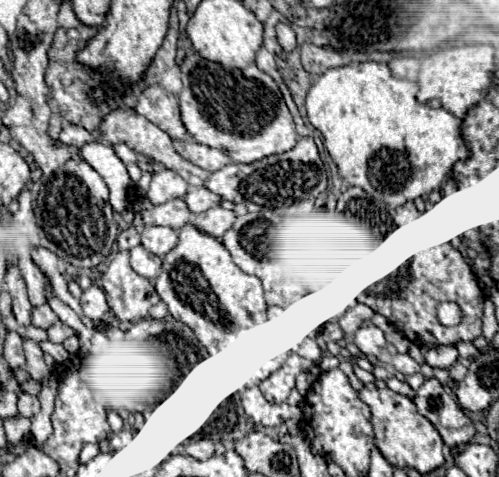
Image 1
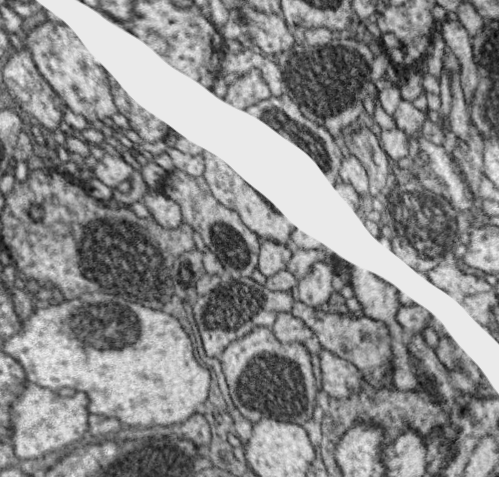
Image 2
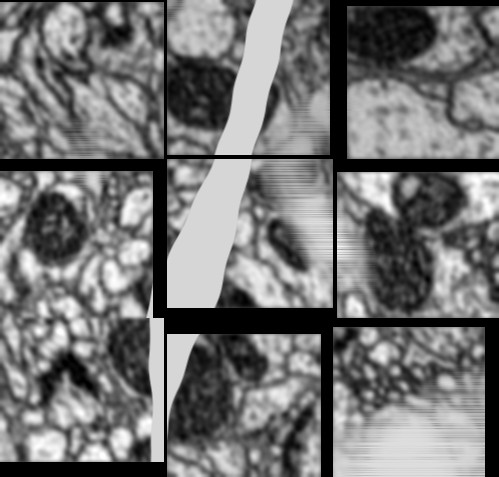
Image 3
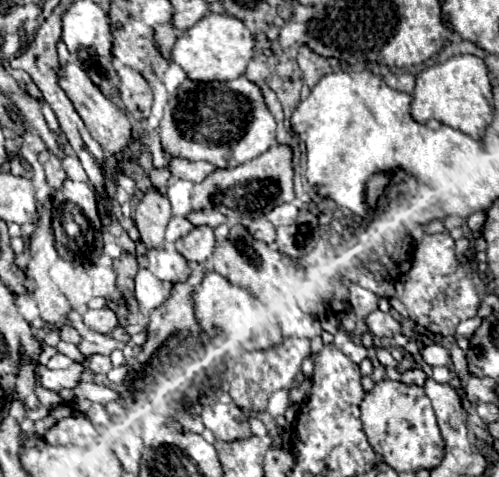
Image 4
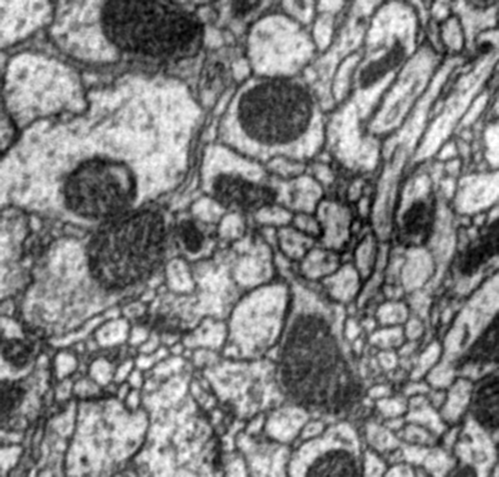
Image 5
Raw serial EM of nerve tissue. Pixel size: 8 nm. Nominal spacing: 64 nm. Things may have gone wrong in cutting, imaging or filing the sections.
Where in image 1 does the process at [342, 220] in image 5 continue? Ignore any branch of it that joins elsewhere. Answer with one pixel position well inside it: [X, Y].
[168, 185]

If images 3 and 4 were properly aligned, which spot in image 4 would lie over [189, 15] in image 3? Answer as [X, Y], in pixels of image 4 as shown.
[205, 33]

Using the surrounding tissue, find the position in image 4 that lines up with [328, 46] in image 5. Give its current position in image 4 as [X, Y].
[154, 53]

